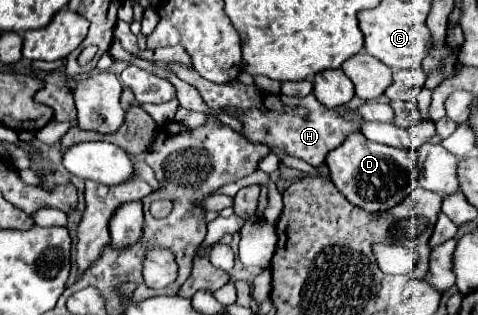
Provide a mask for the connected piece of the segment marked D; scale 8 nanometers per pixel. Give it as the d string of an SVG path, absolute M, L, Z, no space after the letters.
M361 132L349 134L341 146L331 150L325 160L329 168L329 178L335 188L355 206L367 212L383 212L403 202L411 190L417 186L417 158L409 150L385 146L367 140Z

